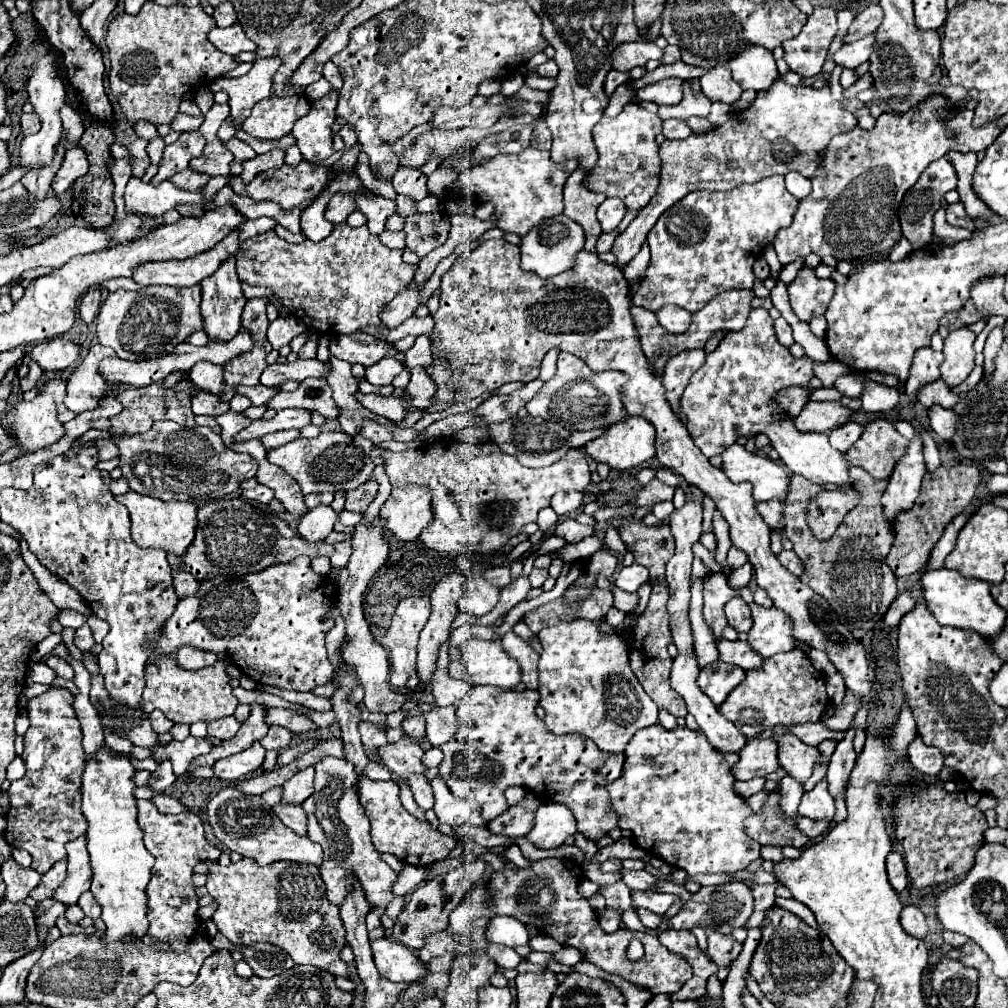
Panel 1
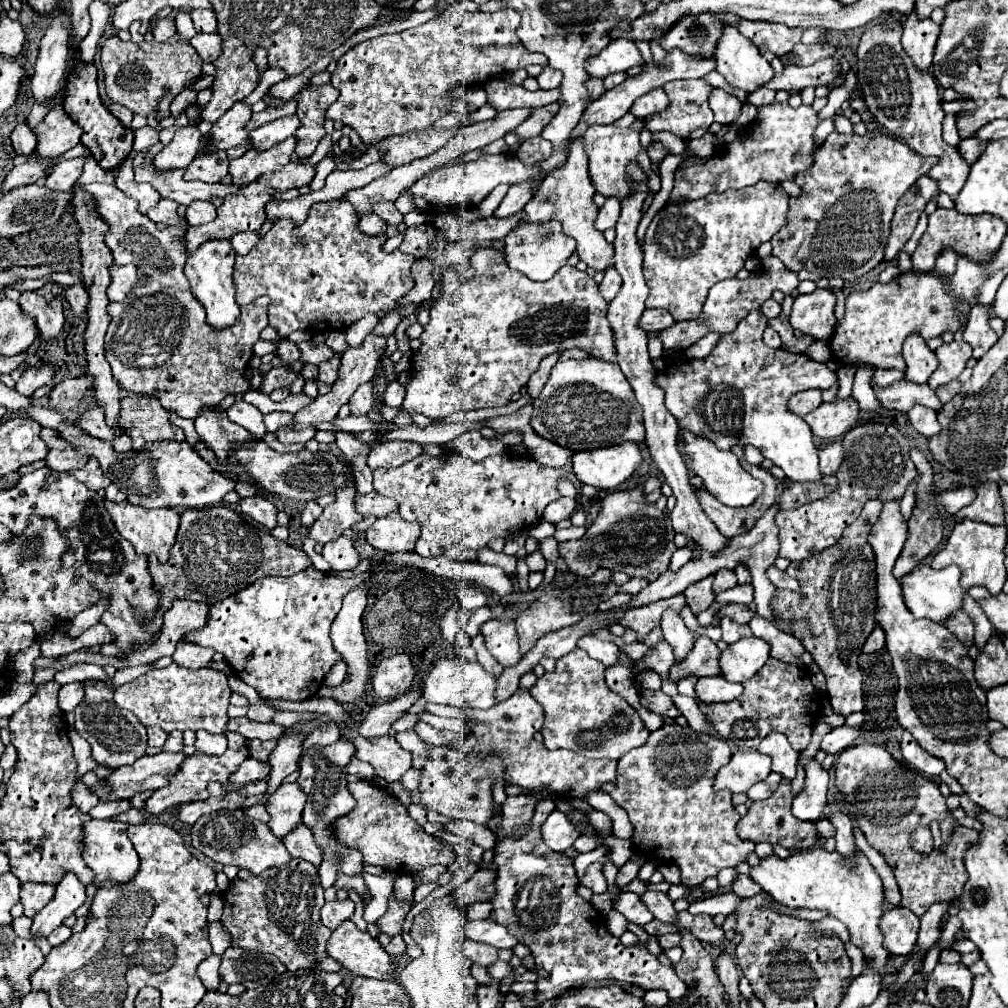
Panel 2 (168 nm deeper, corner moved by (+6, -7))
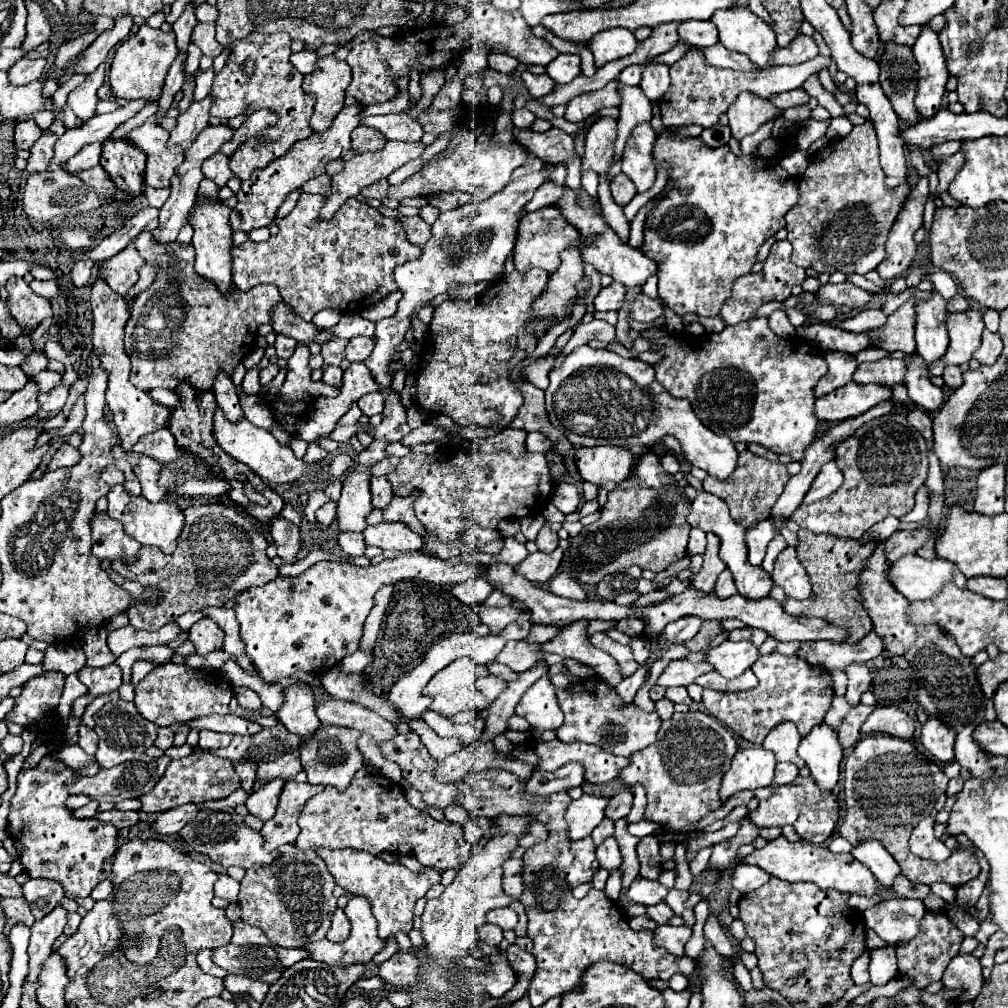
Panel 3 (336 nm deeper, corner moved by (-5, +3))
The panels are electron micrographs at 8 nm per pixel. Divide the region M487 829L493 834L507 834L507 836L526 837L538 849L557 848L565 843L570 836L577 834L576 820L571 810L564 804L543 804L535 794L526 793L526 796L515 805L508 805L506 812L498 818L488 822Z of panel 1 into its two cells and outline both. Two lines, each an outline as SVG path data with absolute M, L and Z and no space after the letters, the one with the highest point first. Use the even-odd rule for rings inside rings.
M526 793L526 796L515 805L508 805L506 812L498 818L488 822L487 829L493 834L507 834L507 836L527 837L534 828L536 813L541 805L535 794Z
M564 804L539 805L534 828L527 834L527 841L538 849L557 848L570 836L577 834L576 820Z

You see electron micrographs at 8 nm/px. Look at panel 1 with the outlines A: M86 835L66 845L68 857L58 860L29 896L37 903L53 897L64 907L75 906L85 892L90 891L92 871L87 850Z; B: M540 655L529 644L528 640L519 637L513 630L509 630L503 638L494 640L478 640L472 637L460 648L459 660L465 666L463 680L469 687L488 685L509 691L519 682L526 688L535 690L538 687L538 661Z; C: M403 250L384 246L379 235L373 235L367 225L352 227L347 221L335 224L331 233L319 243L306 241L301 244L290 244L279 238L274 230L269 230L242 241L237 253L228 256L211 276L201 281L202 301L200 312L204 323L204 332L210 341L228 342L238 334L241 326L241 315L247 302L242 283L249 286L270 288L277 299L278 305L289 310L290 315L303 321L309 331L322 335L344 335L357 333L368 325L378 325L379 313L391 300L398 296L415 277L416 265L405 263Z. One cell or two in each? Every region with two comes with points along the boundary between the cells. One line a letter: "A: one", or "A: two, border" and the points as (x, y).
A: two, border (66, 860), (65, 877), (54, 890), (53, 896)
B: two, border (499, 638), (506, 653), (518, 664), (521, 681)
C: two, border (234, 254), (235, 271), (241, 283)

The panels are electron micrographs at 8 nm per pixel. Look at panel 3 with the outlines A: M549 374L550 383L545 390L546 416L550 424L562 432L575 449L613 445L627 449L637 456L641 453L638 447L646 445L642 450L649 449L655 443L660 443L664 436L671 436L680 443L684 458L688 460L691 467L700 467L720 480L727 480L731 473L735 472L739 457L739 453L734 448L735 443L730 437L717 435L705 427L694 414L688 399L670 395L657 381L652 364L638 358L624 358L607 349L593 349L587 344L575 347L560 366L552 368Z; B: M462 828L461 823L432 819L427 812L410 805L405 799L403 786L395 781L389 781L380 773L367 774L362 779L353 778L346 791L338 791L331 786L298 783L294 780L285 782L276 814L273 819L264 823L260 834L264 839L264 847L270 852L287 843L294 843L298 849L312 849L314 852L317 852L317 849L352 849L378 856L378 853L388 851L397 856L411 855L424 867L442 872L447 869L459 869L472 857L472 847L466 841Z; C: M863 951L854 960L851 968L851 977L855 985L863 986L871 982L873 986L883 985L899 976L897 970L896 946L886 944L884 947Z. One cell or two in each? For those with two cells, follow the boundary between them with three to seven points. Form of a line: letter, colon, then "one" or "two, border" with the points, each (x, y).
A: one
B: two, border (325, 786), (301, 810), (297, 818), (297, 824), (300, 829), (294, 843)
C: two, border (869, 954), (868, 973), (870, 981)

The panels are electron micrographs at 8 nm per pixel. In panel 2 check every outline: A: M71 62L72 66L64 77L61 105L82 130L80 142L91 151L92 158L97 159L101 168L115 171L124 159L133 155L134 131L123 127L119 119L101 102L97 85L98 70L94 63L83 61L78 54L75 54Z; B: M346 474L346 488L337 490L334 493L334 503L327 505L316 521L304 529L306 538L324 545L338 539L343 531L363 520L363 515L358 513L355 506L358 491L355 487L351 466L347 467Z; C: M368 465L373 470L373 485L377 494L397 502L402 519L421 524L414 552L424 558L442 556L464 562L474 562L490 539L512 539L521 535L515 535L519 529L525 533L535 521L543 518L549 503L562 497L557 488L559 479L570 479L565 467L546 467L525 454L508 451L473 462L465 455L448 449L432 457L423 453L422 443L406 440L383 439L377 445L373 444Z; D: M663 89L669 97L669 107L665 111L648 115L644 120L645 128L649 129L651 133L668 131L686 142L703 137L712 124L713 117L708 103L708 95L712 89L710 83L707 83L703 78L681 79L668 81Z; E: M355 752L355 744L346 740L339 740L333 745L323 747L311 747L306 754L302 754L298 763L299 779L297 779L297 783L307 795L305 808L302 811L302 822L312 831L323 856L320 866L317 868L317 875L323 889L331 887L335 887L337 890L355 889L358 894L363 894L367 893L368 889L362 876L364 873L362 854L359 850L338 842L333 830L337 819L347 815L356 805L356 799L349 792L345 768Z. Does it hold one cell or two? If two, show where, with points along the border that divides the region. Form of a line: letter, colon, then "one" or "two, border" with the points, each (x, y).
A: one
B: one
C: two, border (423, 453), (397, 466), (378, 466), (373, 470)
D: one
E: two, border (361, 875), (340, 874), (333, 884), (334, 886)

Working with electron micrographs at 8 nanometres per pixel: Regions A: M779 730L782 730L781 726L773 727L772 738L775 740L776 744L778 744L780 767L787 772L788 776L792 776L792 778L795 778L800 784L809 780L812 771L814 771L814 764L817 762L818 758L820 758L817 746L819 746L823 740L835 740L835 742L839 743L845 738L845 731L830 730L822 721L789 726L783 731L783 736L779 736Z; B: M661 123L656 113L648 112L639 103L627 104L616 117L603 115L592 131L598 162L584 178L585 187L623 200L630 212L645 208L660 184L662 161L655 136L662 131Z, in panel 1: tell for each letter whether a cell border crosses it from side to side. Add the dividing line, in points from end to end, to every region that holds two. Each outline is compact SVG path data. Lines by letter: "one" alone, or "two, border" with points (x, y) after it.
A: two, border (786, 730), (797, 735), (805, 743), (816, 747)
B: one

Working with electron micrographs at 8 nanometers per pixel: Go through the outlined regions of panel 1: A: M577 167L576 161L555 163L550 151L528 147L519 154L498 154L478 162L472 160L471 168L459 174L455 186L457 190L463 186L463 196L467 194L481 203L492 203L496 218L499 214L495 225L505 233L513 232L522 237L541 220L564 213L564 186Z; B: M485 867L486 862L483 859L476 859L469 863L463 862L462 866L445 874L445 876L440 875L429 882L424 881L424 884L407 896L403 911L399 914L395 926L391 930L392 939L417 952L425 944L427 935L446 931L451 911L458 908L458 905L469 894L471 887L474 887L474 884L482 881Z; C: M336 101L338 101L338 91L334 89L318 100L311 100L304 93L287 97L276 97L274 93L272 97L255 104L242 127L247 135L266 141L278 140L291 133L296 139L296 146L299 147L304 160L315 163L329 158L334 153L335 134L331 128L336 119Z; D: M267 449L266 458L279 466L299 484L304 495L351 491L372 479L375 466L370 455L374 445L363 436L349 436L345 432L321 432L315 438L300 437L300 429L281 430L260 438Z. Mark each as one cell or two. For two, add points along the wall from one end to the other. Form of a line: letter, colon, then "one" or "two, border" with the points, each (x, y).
A: one
B: one
C: two, border (311, 100), (309, 102), (309, 111), (292, 126), (291, 132)
D: two, border (300, 437), (283, 445), (267, 450)

